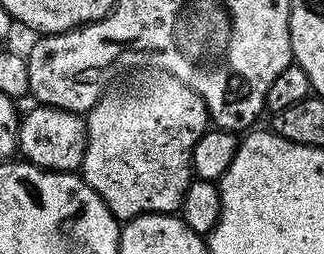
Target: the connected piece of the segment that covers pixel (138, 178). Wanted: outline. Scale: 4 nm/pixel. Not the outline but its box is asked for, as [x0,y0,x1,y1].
[79,68,210,220]

